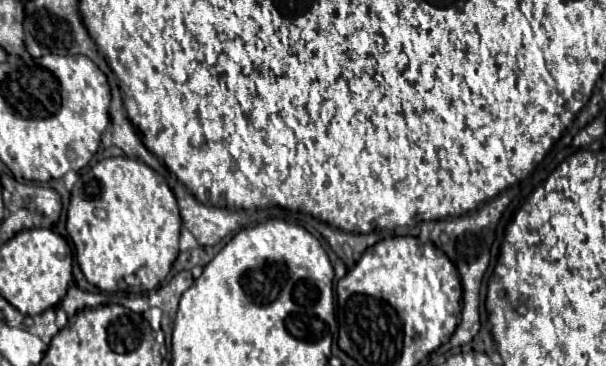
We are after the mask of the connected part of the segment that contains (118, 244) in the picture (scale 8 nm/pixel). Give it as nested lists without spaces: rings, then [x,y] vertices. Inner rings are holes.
[[[126,156],[100,160],[90,170],[82,172],[70,192],[66,230],[76,248],[76,260],[86,280],[106,292],[146,292],[154,290],[170,272],[172,262],[178,256],[182,218],[178,212],[176,198],[164,178],[146,166],[142,160]]]

